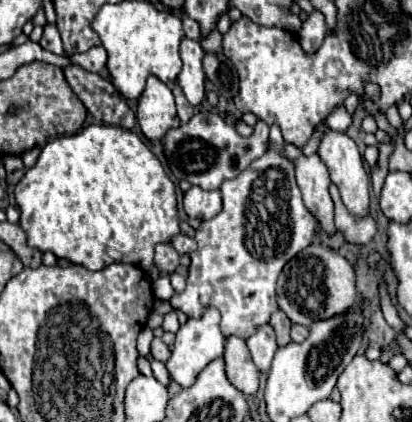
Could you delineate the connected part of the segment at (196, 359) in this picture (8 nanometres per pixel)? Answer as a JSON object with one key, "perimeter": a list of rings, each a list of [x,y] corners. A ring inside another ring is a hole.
{"perimeter":[[[207,307],[199,319],[189,317],[187,323],[181,325],[181,329],[177,331],[177,339],[173,343],[173,353],[171,353],[171,359],[167,361],[167,369],[173,381],[177,381],[181,387],[189,387],[193,379],[197,379],[199,371],[203,371],[213,359],[223,355],[225,335],[219,329],[219,321],[221,321],[219,311],[215,307]]]}

